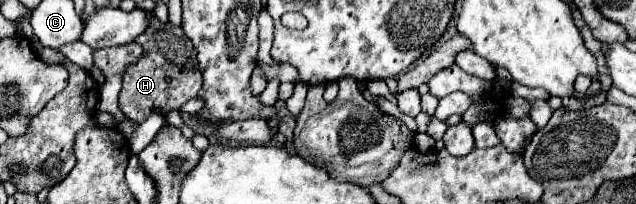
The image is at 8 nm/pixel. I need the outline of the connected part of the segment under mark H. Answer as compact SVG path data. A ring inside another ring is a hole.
M154 18L136 42L144 48L144 54L136 64L126 68L120 90L120 110L130 120L140 124L150 116L150 112L166 114L170 110L180 110L188 100L198 96L202 74L198 72L194 46L180 28L174 28L170 22L162 24Z

